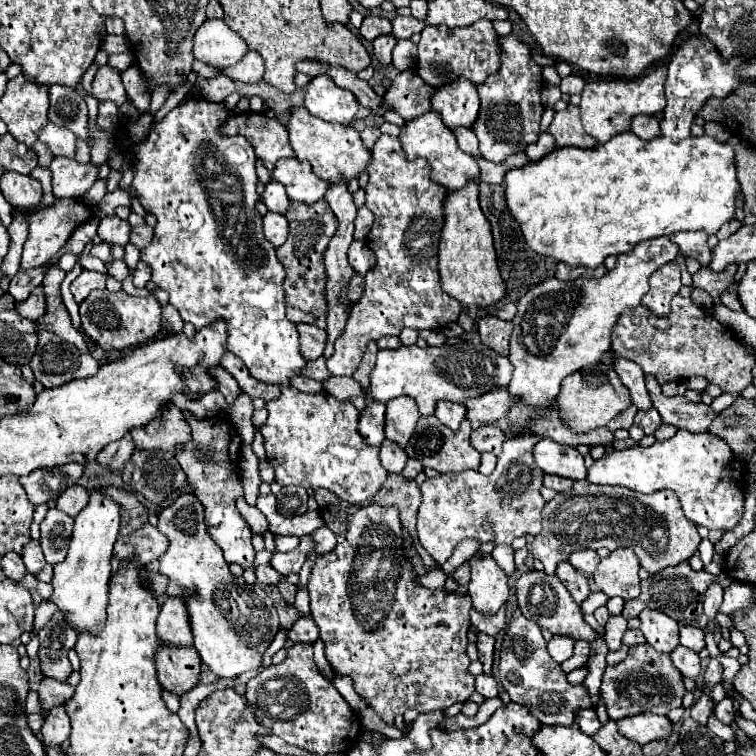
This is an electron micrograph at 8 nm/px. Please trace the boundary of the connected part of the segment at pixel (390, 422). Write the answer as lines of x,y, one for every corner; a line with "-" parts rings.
398,396
386,402
386,438
406,448
420,418
418,404
410,396

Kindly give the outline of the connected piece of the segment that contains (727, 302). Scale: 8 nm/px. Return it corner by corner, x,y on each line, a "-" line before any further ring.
732,284
730,286
730,292
728,294
722,294
722,304
724,306
728,306
728,308
732,308
732,310
742,310
742,304
740,304
740,300
738,300
738,296
736,296
736,284

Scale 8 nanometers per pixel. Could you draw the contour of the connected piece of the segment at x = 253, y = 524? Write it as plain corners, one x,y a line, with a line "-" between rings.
238,498
238,500
236,500
236,508
238,508
238,512
244,516
244,520
250,524
250,528
252,528
254,532
264,534
264,532
268,530
268,522
266,522
264,514
262,514
256,506
248,506
244,498

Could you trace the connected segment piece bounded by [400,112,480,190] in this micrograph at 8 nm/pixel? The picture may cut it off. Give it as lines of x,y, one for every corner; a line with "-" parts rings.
428,112
426,116
420,116
420,118
414,118
414,120
406,122
402,126
400,140
402,140
402,148
406,152
406,158
414,160
414,158
424,156
432,166
430,176
438,184
442,184
444,188
460,190
460,188
464,188
468,184
468,180
476,180
476,182
480,180
480,168
478,168
476,160
458,148
452,130
446,128
446,124
438,116
438,112

